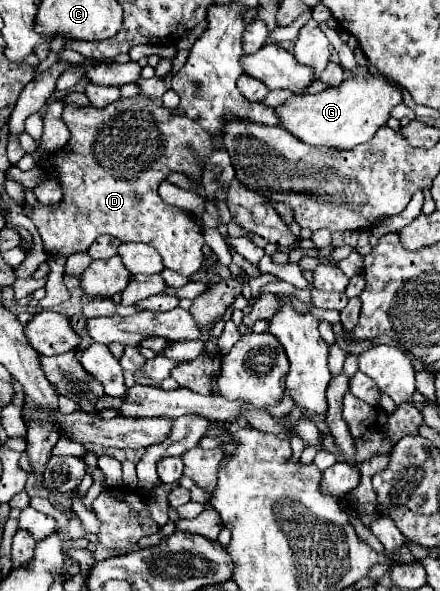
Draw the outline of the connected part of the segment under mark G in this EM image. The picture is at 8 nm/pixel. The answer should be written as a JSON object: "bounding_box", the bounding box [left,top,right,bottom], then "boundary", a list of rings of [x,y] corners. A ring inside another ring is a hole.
{"bounding_box":[275,73,401,149],"boundary":[[[357,73],[337,87],[329,87],[317,95],[293,95],[283,105],[275,107],[279,125],[313,147],[353,149],[371,141],[375,131],[387,123],[389,113],[399,105],[401,89],[391,87],[383,77]]]}

